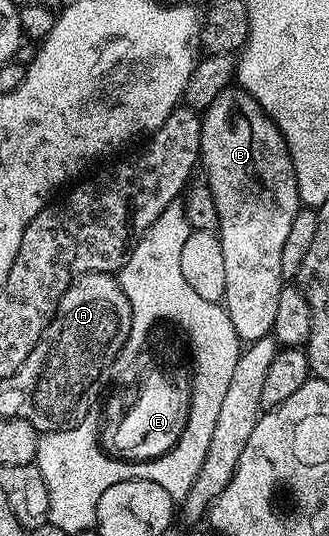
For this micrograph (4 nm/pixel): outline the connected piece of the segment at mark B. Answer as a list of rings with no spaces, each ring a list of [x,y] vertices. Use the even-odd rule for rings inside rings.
[[[226,89],[215,96],[201,115],[199,163],[202,168],[205,166],[204,182],[215,197],[215,209],[219,209],[216,234],[221,236],[223,269],[227,272],[223,306],[242,344],[248,345],[272,332],[275,312],[279,309],[279,293],[283,286],[279,253],[283,249],[283,241],[287,241],[287,233],[291,233],[291,221],[295,221],[299,210],[293,162],[281,130],[265,108],[246,91]]]

